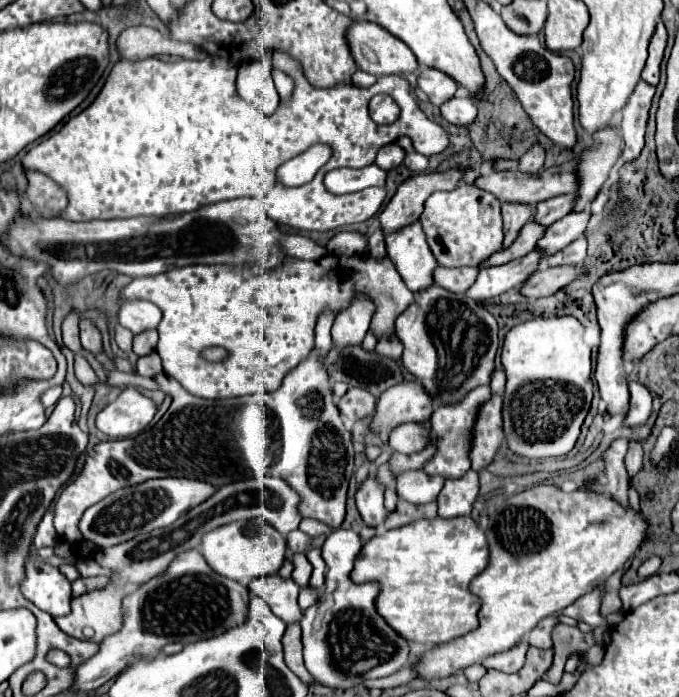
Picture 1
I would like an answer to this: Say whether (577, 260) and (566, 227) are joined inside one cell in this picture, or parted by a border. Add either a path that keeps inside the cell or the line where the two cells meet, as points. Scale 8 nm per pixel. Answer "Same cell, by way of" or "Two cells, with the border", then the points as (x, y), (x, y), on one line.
Two cells, with the border (545, 260), (549, 259), (553, 254), (559, 253), (571, 242), (583, 236)

